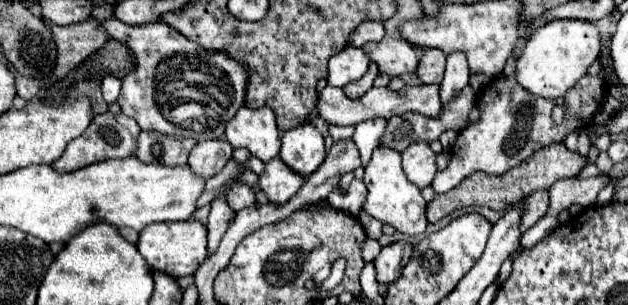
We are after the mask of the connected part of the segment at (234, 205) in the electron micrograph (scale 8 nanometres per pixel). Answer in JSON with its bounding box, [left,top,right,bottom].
[226,184,256,212]

